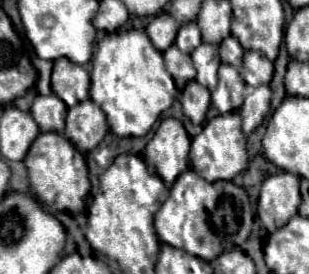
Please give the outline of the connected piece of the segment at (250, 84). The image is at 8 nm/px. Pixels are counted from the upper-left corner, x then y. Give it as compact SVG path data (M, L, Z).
M244 56L242 65L244 74L240 74L240 77L242 77L242 79L244 79L244 83L246 83L246 87L244 87L244 95L246 95L246 91L248 91L248 89L256 89L256 87L260 87L260 85L268 85L268 87L270 87L270 83L260 83L260 81L258 81L258 77L256 77L252 71L244 69Z

